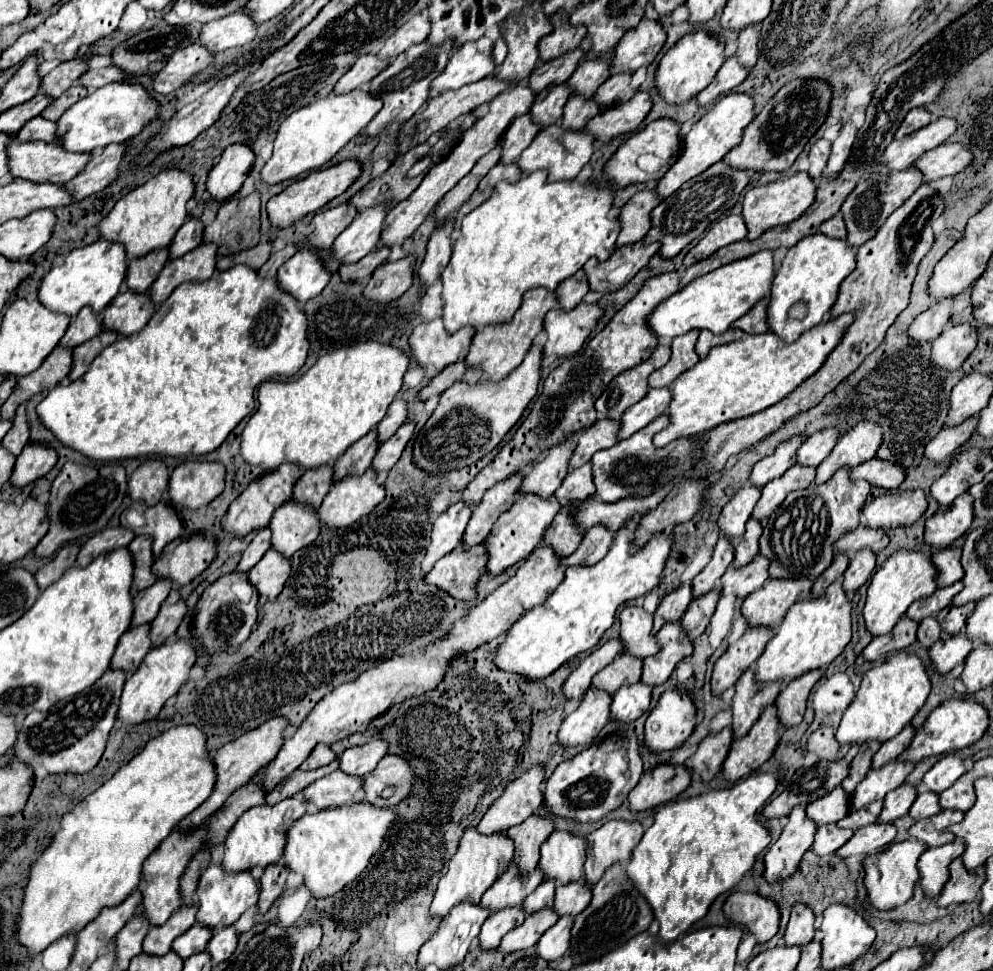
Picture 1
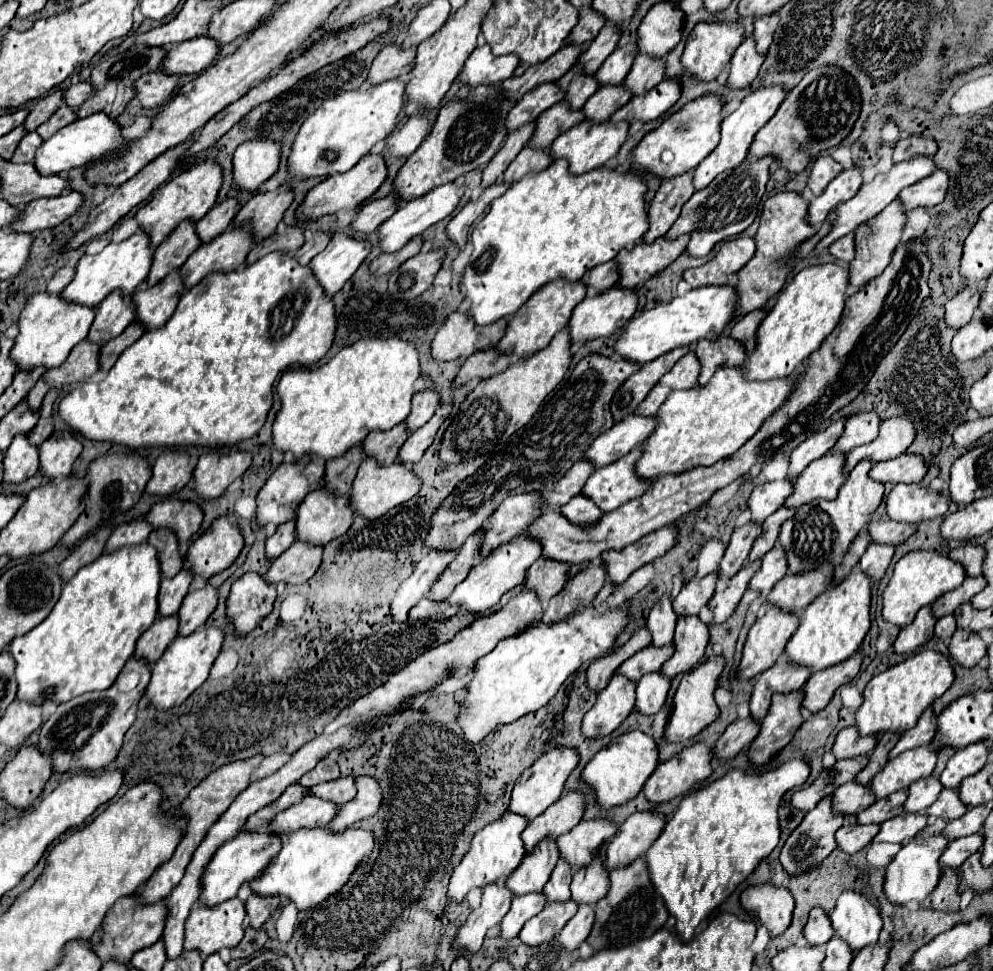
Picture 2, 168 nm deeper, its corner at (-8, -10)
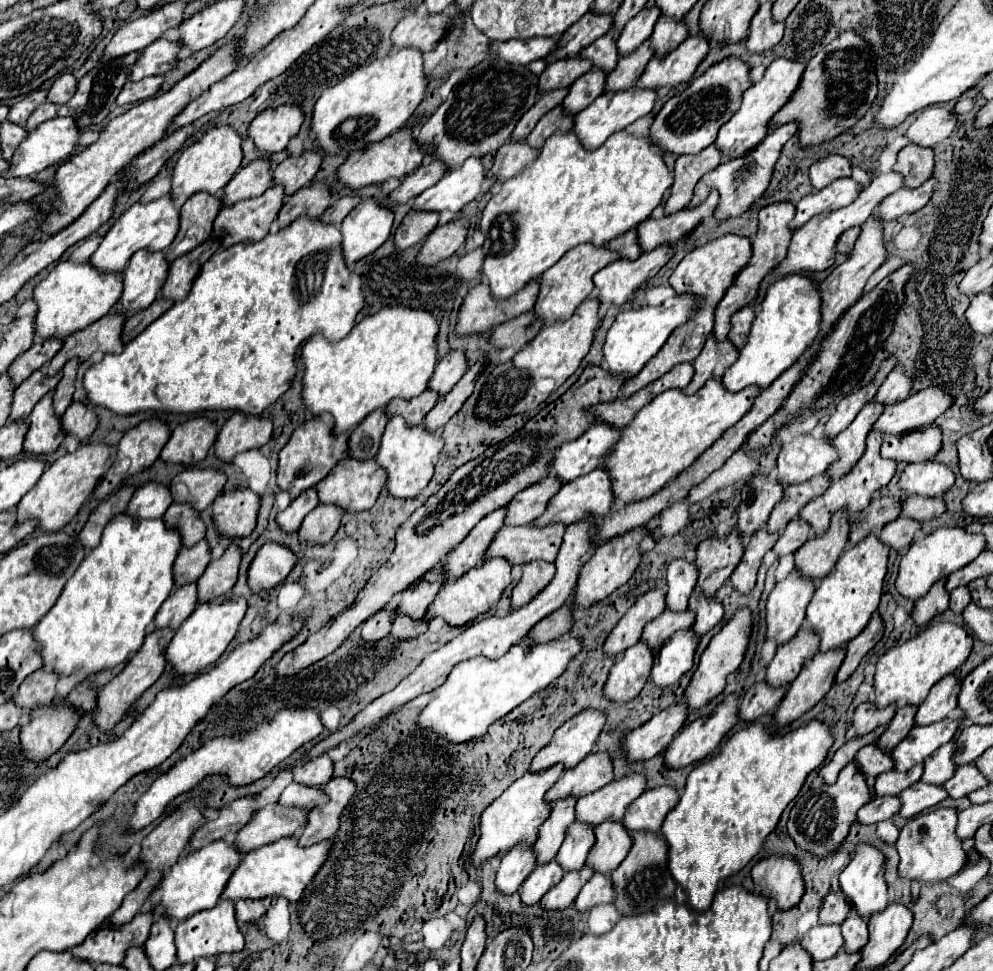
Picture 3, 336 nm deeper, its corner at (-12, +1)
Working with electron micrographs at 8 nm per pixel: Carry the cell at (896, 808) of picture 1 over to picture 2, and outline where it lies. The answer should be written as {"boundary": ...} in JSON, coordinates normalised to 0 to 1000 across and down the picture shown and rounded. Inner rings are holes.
{"boundary":[[[935,799],[931,803],[918,805],[914,812],[914,824],[910,828],[912,836],[933,836],[933,832],[945,822],[949,807],[943,799]]]}

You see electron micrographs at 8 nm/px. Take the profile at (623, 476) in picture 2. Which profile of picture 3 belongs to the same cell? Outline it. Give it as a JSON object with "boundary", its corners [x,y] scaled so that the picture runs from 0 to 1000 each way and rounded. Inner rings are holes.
{"boundary":[[[602,481],[596,487],[572,495],[564,508],[554,516],[550,528],[540,535],[542,541],[564,537],[574,541],[590,530],[610,530],[618,518],[618,504],[612,483]]]}

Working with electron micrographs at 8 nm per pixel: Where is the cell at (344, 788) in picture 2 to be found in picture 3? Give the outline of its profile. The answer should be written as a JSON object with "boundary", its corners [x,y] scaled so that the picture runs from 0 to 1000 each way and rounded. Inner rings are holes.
{"boundary":[[[292,806],[282,819],[282,827],[300,829],[300,831],[308,831],[308,833],[326,829],[328,825],[330,825],[330,819],[326,817],[324,811],[310,811],[310,808],[302,808],[302,806]]]}

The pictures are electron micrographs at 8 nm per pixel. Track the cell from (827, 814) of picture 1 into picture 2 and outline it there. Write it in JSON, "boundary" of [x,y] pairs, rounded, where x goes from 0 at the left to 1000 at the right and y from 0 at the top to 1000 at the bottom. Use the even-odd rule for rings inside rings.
{"boundary":[[[862,803],[848,807],[842,816],[840,816],[840,832],[844,836],[848,836],[850,840],[858,838],[858,836],[866,836],[870,832],[874,832],[878,828],[878,816],[874,816],[876,809],[870,809]]]}

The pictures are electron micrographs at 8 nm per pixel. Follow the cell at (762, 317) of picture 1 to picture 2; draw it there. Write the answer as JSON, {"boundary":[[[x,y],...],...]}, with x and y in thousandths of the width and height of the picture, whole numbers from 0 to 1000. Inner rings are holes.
{"boundary":[[[759,319],[747,327],[743,327],[739,334],[737,334],[737,340],[735,340],[735,346],[739,350],[745,350],[745,354],[749,354],[751,363],[757,363],[759,356],[761,356],[761,338],[763,334],[767,332],[767,327],[771,325],[769,319]]]}

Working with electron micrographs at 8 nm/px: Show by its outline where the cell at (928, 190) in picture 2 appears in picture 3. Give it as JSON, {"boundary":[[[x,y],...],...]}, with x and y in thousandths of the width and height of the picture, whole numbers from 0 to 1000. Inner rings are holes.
{"boundary":[[[937,182],[935,186],[931,186],[926,193],[918,195],[918,193],[908,193],[904,197],[900,197],[898,201],[894,201],[888,209],[886,209],[886,215],[884,215],[884,223],[888,228],[896,228],[896,226],[902,226],[910,219],[920,219],[924,215],[928,215],[939,199],[941,199],[941,193],[945,191],[943,182]]]}

